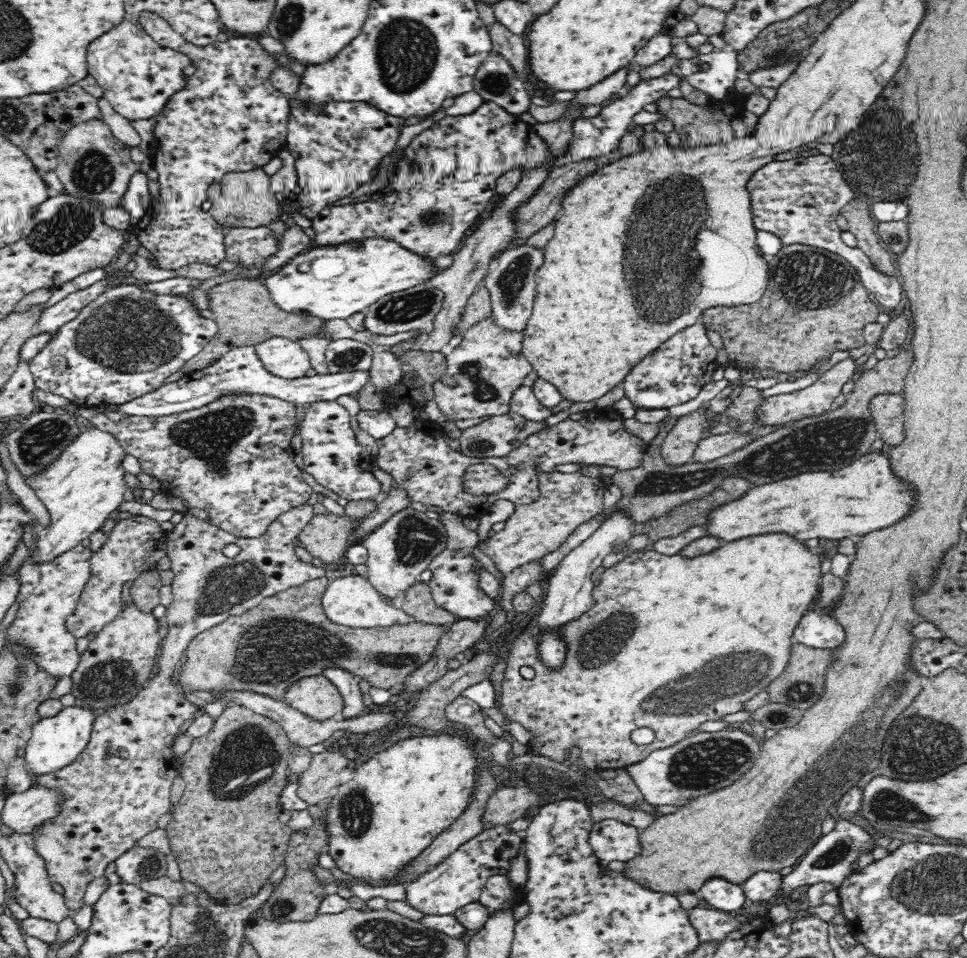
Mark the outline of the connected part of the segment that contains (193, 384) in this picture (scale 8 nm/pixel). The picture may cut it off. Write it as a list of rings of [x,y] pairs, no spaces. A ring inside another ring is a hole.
[[[239,346],[221,356],[212,366],[185,373],[177,382],[166,383],[144,396],[116,406],[113,411],[119,412],[123,417],[170,416],[202,408],[226,395],[241,395],[242,393],[272,396],[295,405],[303,405],[308,402],[312,404],[335,401],[338,396],[344,396],[344,394],[354,395],[368,382],[368,378],[368,371],[355,370],[354,372],[334,372],[334,374],[312,375],[312,377],[288,380],[268,372],[259,359],[255,347]]]

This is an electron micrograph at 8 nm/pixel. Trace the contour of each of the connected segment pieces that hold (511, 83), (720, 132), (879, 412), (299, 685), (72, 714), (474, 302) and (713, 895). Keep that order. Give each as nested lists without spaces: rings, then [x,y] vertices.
[[[496,52],[480,63],[473,76],[473,91],[482,99],[495,102],[512,114],[527,112],[530,94],[512,65]]]
[[[730,92],[728,97],[722,101],[713,101],[708,107],[696,106],[681,98],[660,99],[658,111],[664,114],[665,118],[674,122],[675,131],[681,138],[682,146],[686,147],[704,147],[708,145],[717,145],[727,143],[734,139],[734,133],[731,127],[731,121],[742,113],[745,108],[748,96]]]
[[[880,393],[870,400],[869,424],[875,428],[878,439],[887,445],[898,445],[904,441],[905,402],[901,393]]]
[[[324,675],[304,677],[290,684],[284,700],[304,715],[316,720],[340,716],[344,701],[337,686]]]
[[[78,705],[65,707],[56,717],[41,718],[33,725],[32,734],[25,746],[25,759],[29,774],[48,774],[54,770],[64,768],[76,756],[91,739],[91,732],[96,714],[92,709],[86,709]]]
[[[482,285],[468,299],[464,312],[460,314],[458,322],[452,328],[452,336],[462,335],[472,328],[472,325],[478,324],[481,320],[490,319],[490,312],[490,293]]]
[[[708,878],[698,890],[698,894],[707,902],[707,906],[716,911],[740,913],[748,903],[744,889],[740,884],[732,884],[724,878]]]

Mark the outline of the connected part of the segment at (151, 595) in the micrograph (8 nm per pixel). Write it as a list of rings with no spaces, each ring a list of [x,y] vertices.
[[[151,569],[142,572],[130,586],[130,596],[142,612],[150,612],[160,604],[160,588],[162,587],[159,571]]]

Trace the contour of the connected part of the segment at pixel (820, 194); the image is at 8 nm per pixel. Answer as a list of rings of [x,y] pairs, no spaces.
[[[816,151],[815,155],[808,157],[796,156],[783,161],[774,159],[750,176],[747,189],[751,196],[753,224],[757,230],[776,234],[785,246],[808,244],[840,255],[856,268],[864,288],[882,310],[892,315],[903,305],[903,287],[896,275],[878,270],[863,250],[857,246],[852,248],[841,239],[836,214],[853,199],[853,192],[830,155]]]

